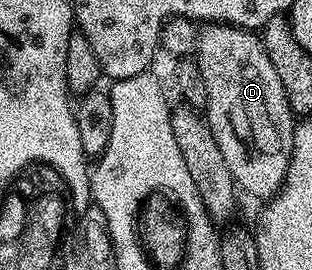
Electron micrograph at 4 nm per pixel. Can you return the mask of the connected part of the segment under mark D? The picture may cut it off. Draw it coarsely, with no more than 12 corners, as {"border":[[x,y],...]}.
{"border":[[206,23],[203,112],[242,193],[272,198],[295,117],[260,35]]}

